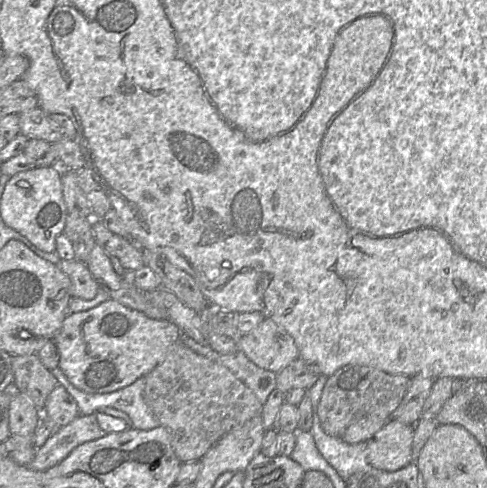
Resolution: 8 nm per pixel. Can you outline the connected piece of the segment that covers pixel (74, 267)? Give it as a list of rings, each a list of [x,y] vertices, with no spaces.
[[[59,260],[55,264],[59,269],[68,276],[71,282],[72,298],[83,300],[92,300],[100,291],[98,283],[90,274],[85,263],[75,260]]]

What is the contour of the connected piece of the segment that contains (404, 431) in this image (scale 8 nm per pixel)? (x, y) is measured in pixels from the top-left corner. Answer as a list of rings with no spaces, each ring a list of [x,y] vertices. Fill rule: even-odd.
[[[389,419],[367,441],[367,462],[383,471],[396,471],[412,462],[414,426]]]

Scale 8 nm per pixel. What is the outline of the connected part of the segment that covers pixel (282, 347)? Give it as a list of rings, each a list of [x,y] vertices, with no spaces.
[[[271,319],[249,333],[239,335],[237,347],[258,367],[278,373],[299,358],[293,337]]]

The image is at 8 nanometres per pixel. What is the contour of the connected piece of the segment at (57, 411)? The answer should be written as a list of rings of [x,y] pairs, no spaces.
[[[61,385],[50,393],[41,412],[54,427],[66,426],[80,416],[75,399]]]

